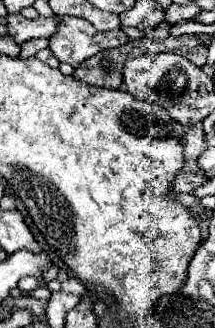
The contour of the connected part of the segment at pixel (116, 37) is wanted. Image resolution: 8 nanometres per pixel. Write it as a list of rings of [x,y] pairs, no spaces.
[[[59,18],[59,30],[51,36],[51,52],[59,58],[59,62],[67,62],[77,68],[83,60],[93,54],[117,48],[127,42],[123,30],[99,32],[87,20],[81,18]]]

